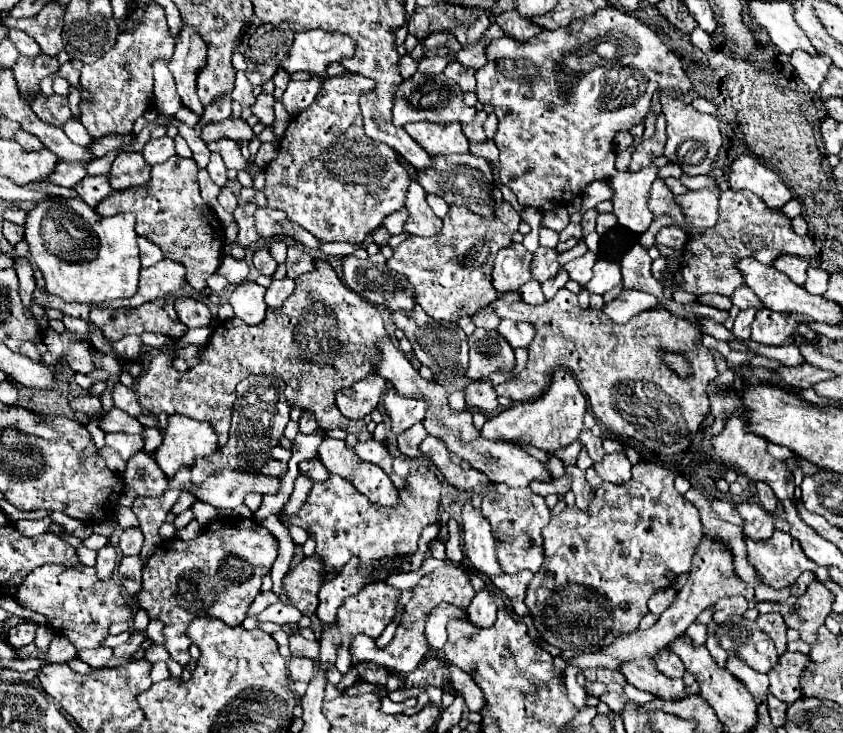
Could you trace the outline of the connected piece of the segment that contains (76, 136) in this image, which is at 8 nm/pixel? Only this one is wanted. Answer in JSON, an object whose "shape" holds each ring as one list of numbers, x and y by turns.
{"shape":[[71,118,71,122,67,122,63,126,63,132,69,136,71,142,75,144,83,144,83,146,91,146,93,144,93,138,91,134,85,130,85,126,77,120,77,118]]}

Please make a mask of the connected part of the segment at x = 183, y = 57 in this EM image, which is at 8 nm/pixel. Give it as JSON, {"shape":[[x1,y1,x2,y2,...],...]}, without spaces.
{"shape":[[183,24,177,40,175,40,175,54,169,62,169,70,177,82,177,92,187,108,197,112,201,116,203,106,197,96,195,80,199,68,203,68,207,58,207,44,203,44,203,38,195,28,189,24]]}

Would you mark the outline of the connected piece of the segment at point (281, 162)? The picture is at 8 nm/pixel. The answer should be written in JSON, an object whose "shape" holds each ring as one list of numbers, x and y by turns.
{"shape":[[361,74,327,78,315,102,293,116,277,156,265,166,265,196,273,210,283,210,291,222,309,230,319,242,361,244,383,220,407,202,409,174,397,162,397,152,365,136,359,96,375,82]]}

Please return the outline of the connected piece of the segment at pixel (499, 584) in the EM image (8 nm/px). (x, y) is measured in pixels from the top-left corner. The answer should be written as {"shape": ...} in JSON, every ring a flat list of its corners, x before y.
{"shape":[[519,572,519,574,501,574,501,576,493,576,491,584,501,590,503,594,507,594,507,598,511,600,511,606,515,610,515,614,519,616,527,616,527,606,525,606,525,592,527,592,527,584,533,580,533,572]]}

